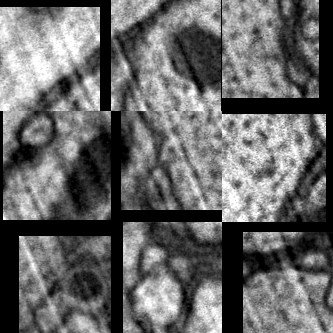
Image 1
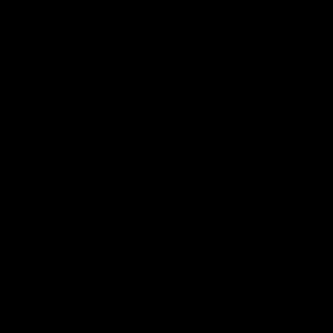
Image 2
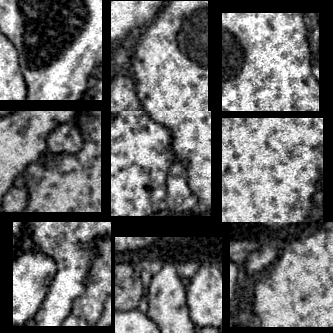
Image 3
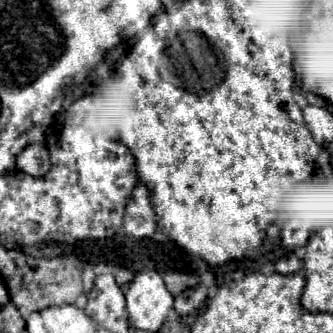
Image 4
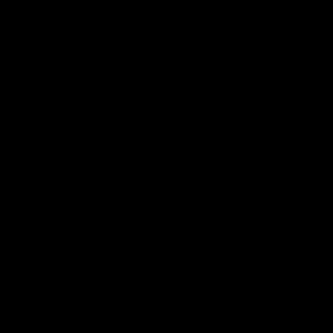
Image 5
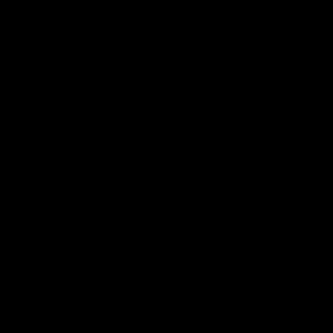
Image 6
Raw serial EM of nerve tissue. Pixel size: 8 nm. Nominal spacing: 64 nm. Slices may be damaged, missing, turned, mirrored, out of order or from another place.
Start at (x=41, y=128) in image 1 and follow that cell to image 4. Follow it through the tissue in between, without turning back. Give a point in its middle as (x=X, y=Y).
(x=34, y=161)

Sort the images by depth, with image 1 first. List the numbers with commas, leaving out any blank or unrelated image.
1, 3, 4

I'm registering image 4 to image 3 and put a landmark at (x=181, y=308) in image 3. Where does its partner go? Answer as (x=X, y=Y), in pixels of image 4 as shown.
(x=117, y=313)

